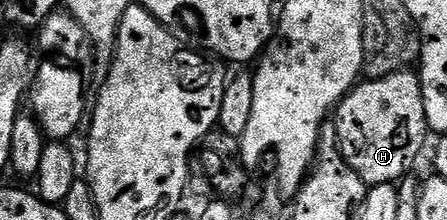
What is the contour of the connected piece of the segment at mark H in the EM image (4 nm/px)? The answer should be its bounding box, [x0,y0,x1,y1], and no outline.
[335,72,427,185]

